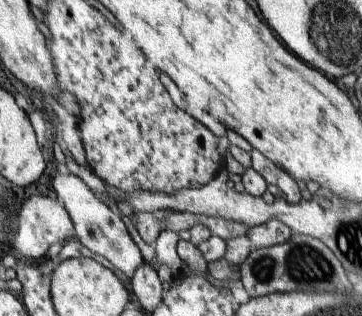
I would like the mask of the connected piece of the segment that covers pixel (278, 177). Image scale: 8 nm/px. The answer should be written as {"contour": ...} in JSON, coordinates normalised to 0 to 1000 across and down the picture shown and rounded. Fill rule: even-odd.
{"contour":[[[699,472],[691,487],[696,513],[691,528],[727,554],[743,582],[765,589],[787,614],[798,642],[820,642],[831,633],[829,589],[820,585],[820,573],[804,551],[787,544],[760,513],[749,513],[738,494],[727,494],[710,472]]]}

